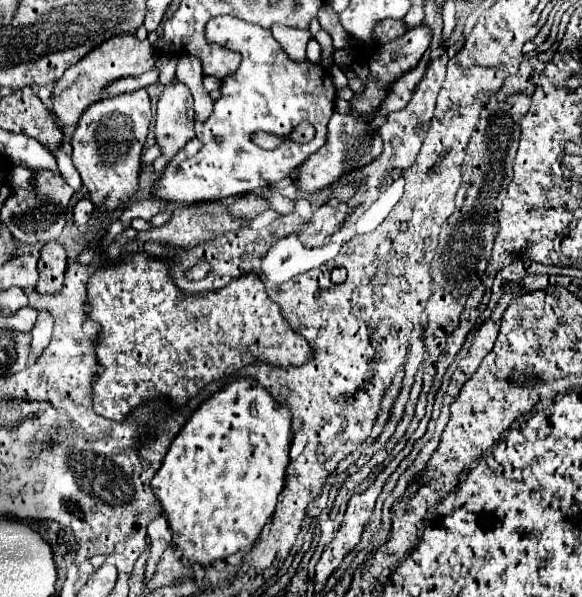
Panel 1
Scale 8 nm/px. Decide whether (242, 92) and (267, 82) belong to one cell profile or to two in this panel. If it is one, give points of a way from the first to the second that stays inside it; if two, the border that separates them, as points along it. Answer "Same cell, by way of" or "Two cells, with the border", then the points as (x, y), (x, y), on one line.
Same cell, by way of (255, 81)

